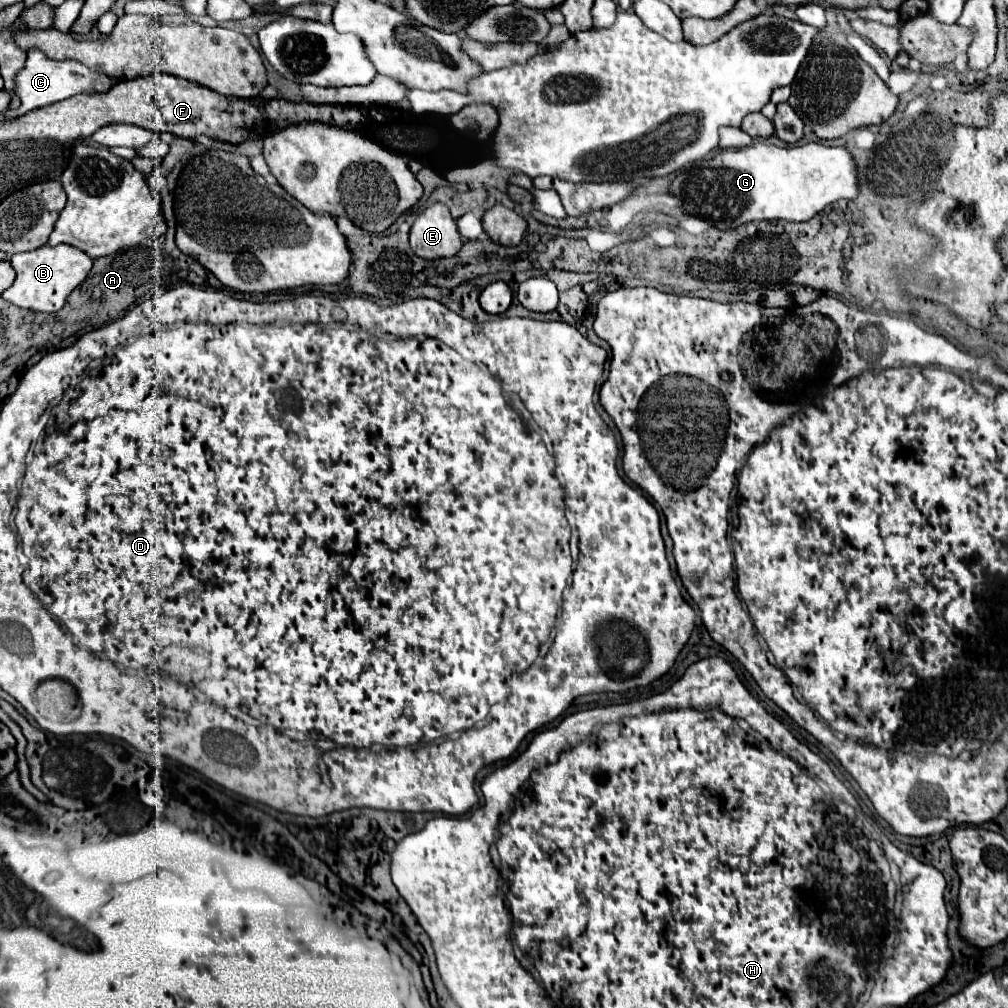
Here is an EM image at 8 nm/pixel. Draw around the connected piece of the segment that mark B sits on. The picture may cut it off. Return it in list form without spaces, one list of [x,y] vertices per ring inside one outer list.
[[[44,245],[28,253],[16,253],[12,255],[10,263],[16,271],[16,281],[2,293],[2,297],[22,309],[46,311],[46,313],[62,309],[70,291],[76,289],[86,279],[92,267],[92,259],[84,251],[78,251],[72,245],[56,245],[56,247]]]

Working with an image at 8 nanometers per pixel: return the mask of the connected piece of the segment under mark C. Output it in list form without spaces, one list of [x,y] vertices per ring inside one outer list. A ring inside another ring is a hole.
[[[30,51],[26,65],[14,77],[14,87],[18,85],[18,91],[20,91],[18,97],[20,97],[22,105],[17,109],[8,109],[6,119],[20,117],[32,109],[52,105],[56,101],[68,99],[78,93],[102,93],[102,91],[108,91],[114,83],[116,83],[114,79],[110,79],[106,75],[98,75],[76,61],[52,61],[50,57],[42,55],[40,51]],[[18,81],[20,81],[20,85],[18,85]]]

